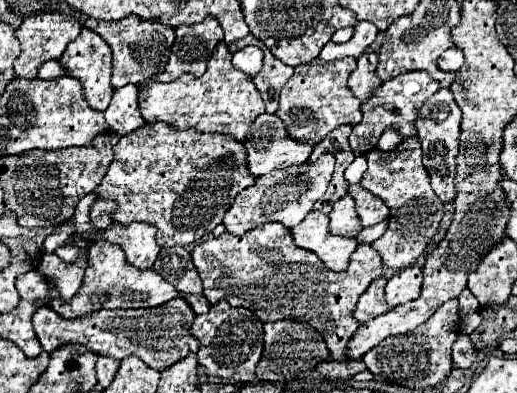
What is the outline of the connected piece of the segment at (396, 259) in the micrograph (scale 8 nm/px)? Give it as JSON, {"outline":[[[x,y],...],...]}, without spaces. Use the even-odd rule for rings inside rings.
{"outline":[[[418,138],[404,140],[390,152],[374,148],[366,154],[366,160],[368,170],[366,176],[360,180],[360,184],[374,196],[382,198],[384,204],[390,208],[388,230],[384,232],[384,236],[372,242],[372,248],[380,252],[388,268],[402,270],[418,260],[418,256],[432,240],[432,236],[438,232],[444,214],[444,204],[442,200],[438,200],[438,196],[430,186],[430,176],[422,164],[422,148],[418,144]]]}

